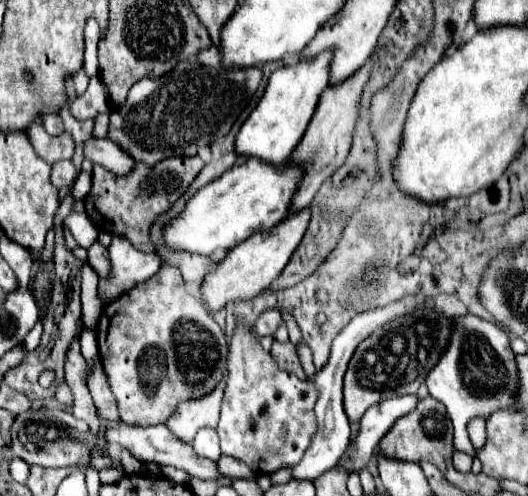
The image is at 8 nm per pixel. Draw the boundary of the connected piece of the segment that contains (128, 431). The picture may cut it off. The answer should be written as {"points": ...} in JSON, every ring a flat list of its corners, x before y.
{"points":[[123,421,119,423,107,423,108,453,112,458,119,459,122,449,129,449,141,463,157,463,157,465,173,465,179,469,185,469,191,473,191,477,201,477,201,479,221,479,221,471,217,467,217,461,205,459,193,453,191,443,179,441,171,431,167,431,165,425,151,425,151,427,139,427,139,425,127,425]]}

